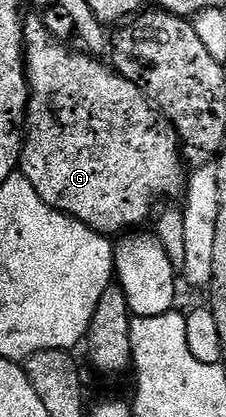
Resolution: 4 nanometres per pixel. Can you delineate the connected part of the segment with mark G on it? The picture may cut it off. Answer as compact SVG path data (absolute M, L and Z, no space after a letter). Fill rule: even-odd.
M27 17L24 20L24 66L28 74L28 110L26 113L26 131L24 133L24 147L20 149L19 171L38 190L38 198L46 202L59 212L80 220L86 226L90 226L95 232L105 234L123 233L125 230L135 229L148 215L153 215L152 207L163 196L179 197L186 188L186 161L182 155L182 145L172 129L172 123L156 109L156 105L144 95L141 88L126 77L121 76L115 67L109 66L103 59L88 55L83 50L75 47L67 48L65 41L59 35L54 34L39 20L38 17Z

